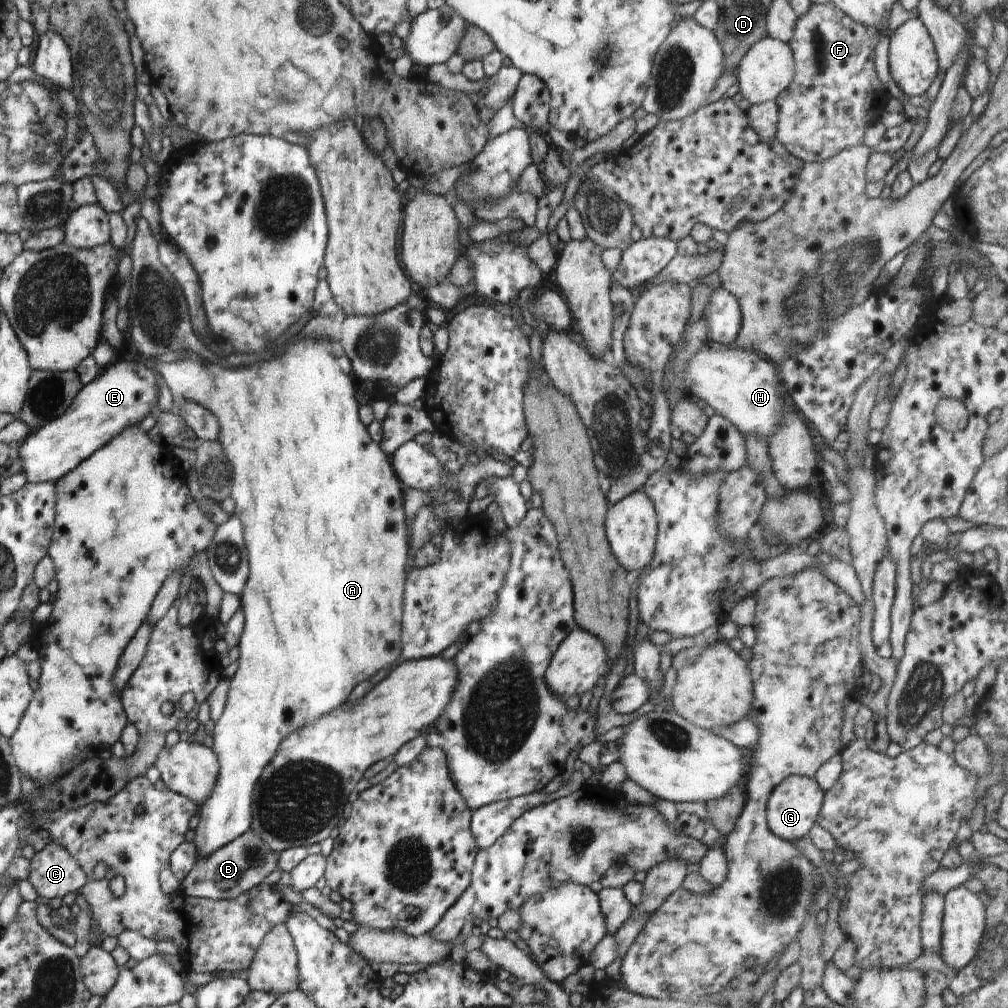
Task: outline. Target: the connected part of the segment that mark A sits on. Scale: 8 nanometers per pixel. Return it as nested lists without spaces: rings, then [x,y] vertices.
[[[316,336],[316,338],[302,338],[295,340],[280,356],[276,358],[270,358],[270,360],[264,360],[264,362],[258,362],[258,364],[252,364],[252,366],[246,366],[246,368],[222,368],[218,366],[219,361],[214,360],[212,357],[208,357],[205,361],[201,361],[196,354],[184,353],[178,360],[166,364],[158,364],[156,370],[160,373],[160,376],[164,379],[164,382],[168,385],[168,388],[172,392],[173,396],[173,410],[178,408],[180,401],[192,401],[198,404],[201,404],[204,408],[210,410],[214,413],[214,416],[218,419],[219,422],[219,437],[217,438],[218,442],[222,445],[224,454],[228,456],[230,464],[232,464],[232,494],[229,494],[236,504],[234,508],[234,516],[240,516],[242,524],[244,524],[244,540],[246,543],[246,550],[248,553],[247,559],[249,564],[249,575],[242,589],[242,592],[239,596],[240,608],[243,610],[245,616],[244,628],[241,634],[241,638],[238,641],[238,650],[239,650],[239,663],[238,669],[231,677],[230,688],[228,691],[227,700],[224,706],[224,711],[218,720],[215,722],[214,731],[211,736],[213,738],[213,747],[212,750],[217,756],[217,761],[219,762],[219,771],[217,776],[217,783],[214,783],[213,790],[210,791],[210,794],[206,797],[206,800],[199,806],[199,815],[200,819],[198,825],[194,829],[194,846],[197,850],[198,858],[206,858],[211,854],[214,854],[220,847],[227,845],[229,842],[232,842],[234,839],[237,839],[238,836],[244,834],[250,828],[252,813],[251,813],[251,800],[253,794],[254,785],[257,783],[258,777],[261,775],[262,769],[270,762],[272,756],[275,755],[278,745],[281,744],[281,740],[285,739],[286,735],[289,735],[291,732],[297,731],[297,728],[301,728],[302,725],[313,723],[316,719],[321,718],[322,715],[328,715],[330,711],[333,711],[333,708],[340,707],[342,703],[346,702],[348,695],[351,690],[354,690],[355,686],[358,686],[360,682],[368,680],[370,676],[376,674],[377,670],[383,668],[392,668],[396,667],[399,664],[399,656],[401,654],[401,635],[398,632],[398,628],[401,628],[401,618],[403,615],[403,602],[402,596],[405,589],[405,580],[407,577],[406,574],[406,563],[410,562],[408,558],[408,549],[410,548],[409,538],[407,537],[407,526],[405,525],[405,512],[403,509],[403,491],[404,486],[400,482],[399,478],[394,472],[393,466],[391,465],[390,457],[377,445],[372,438],[370,438],[367,427],[362,424],[362,421],[359,417],[359,408],[360,405],[354,398],[355,388],[354,388],[354,377],[343,373],[338,365],[338,357],[333,353],[332,343],[322,336]]]

